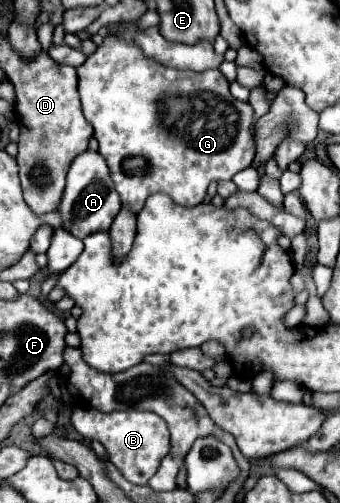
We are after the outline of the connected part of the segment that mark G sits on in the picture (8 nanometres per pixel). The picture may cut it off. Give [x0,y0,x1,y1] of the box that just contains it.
[77,37,255,213]

